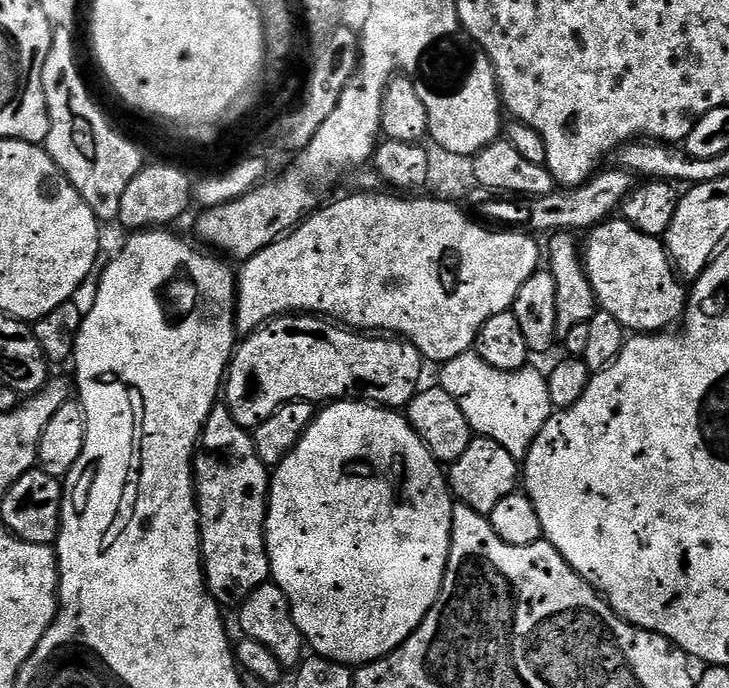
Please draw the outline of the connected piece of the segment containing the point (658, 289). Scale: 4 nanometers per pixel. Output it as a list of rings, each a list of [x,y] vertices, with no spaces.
[[[623,218],[607,219],[587,236],[582,259],[596,303],[614,314],[623,328],[632,334],[655,334],[671,329],[683,317],[686,288],[668,259],[663,239],[647,236]]]

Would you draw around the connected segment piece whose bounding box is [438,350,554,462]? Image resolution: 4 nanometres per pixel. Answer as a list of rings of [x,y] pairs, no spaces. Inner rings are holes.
[[[473,350],[450,358],[439,369],[438,386],[458,402],[458,410],[466,414],[466,422],[470,422],[473,433],[498,442],[498,446],[507,450],[517,462],[528,455],[534,438],[538,438],[554,411],[547,375],[532,367],[525,366],[513,372],[498,370]]]

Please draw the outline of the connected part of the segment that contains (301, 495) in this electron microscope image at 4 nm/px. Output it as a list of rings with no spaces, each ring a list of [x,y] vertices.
[[[334,400],[317,411],[298,446],[271,473],[268,516],[264,519],[264,541],[272,567],[271,579],[286,594],[294,622],[307,647],[315,655],[336,660],[339,664],[363,666],[389,656],[399,644],[404,644],[406,638],[410,638],[410,634],[414,634],[414,630],[418,630],[422,618],[426,618],[430,606],[434,606],[442,590],[452,545],[453,503],[454,497],[448,487],[445,469],[430,454],[422,438],[418,438],[407,415],[391,408],[381,408],[379,404],[369,404],[366,400]]]

